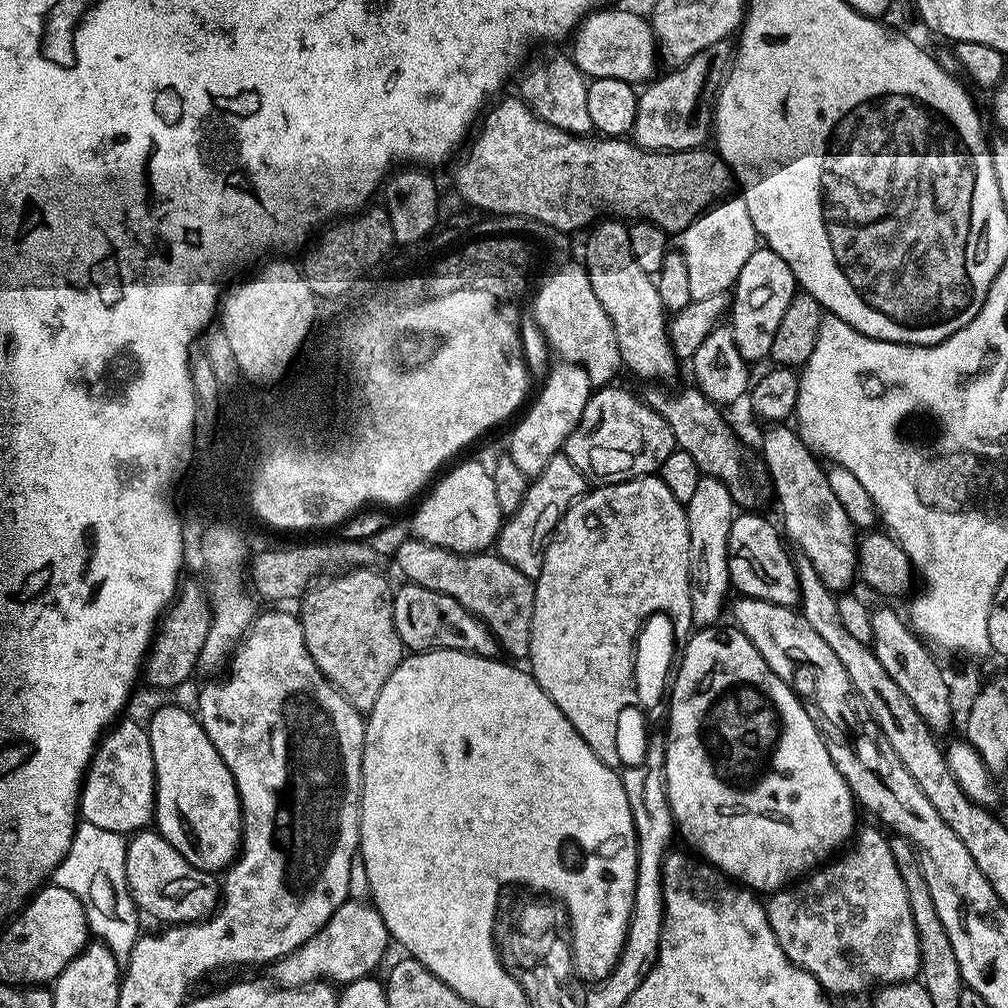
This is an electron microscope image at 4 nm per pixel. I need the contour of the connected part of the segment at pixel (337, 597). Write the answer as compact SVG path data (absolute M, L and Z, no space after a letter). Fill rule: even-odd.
M371 567L354 568L325 579L304 593L299 601L298 619L310 650L310 658L328 681L350 701L359 712L372 711L386 678L404 661L406 649L394 626L393 589L372 572Z

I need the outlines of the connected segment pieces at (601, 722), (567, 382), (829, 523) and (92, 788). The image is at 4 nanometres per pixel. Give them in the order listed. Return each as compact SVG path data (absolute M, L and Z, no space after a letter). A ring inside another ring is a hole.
M659 475L639 476L633 480L627 480L621 484L601 483L596 489L585 491L579 500L575 500L566 510L566 514L561 518L559 526L551 540L548 541L548 549L542 562L542 574L535 577L536 593L534 594L534 618L532 619L532 629L530 630L530 650L527 659L532 660L530 671L538 686L550 694L554 706L570 718L570 726L586 738L586 746L602 758L614 769L621 767L617 751L617 721L618 714L627 707L637 703L636 690L633 688L633 651L636 647L636 638L640 633L641 625L656 612L667 612L677 621L692 619L692 607L690 606L690 578L688 577L688 567L692 561L690 554L690 530L688 529L688 513L685 505L670 494L666 487L666 482L662 482Z
M560 362L557 365L557 368L545 378L544 389L537 394L532 409L528 413L525 411L519 417L520 425L513 430L506 448L507 455L511 456L530 478L542 474L550 458L561 455L564 443L578 426L582 418L582 410L586 410L586 402L594 391L586 370L582 370L579 364Z
M788 426L769 427L772 429L764 436L764 464L784 515L783 533L793 545L800 547L802 555L810 558L810 564L818 570L818 578L826 582L829 590L843 593L851 589L848 587L852 579L855 581L858 576L858 530L846 518L846 510L842 510L834 490L830 490L828 473L825 465L819 464L817 453L804 443L795 427L784 427Z
M125 718L117 719L111 729L104 733L96 753L92 756L91 762L88 764L88 771L84 774L84 783L80 786L80 807L79 815L82 817L83 823L93 824L102 830L114 830L121 834L135 834L141 830L147 829L153 823L156 814L156 771L154 770L154 750L152 743L148 737L147 727L143 723L140 724L136 720L124 720Z

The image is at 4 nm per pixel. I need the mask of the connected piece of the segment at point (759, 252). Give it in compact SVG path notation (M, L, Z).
M757 246L746 261L746 266L742 266L736 286L730 292L732 337L734 346L738 346L738 354L742 354L744 360L755 362L769 359L770 346L774 346L774 333L782 323L786 306L790 306L790 298L794 298L797 291L798 285L790 266L786 266L786 262L782 262L772 248Z

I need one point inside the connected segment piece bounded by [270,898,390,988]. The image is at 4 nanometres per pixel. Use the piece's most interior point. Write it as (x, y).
(354, 942)

